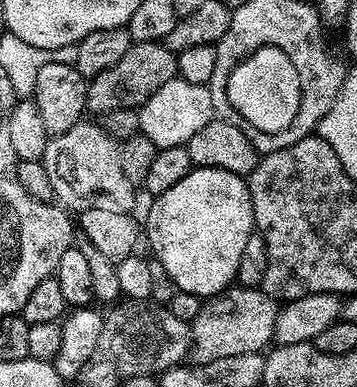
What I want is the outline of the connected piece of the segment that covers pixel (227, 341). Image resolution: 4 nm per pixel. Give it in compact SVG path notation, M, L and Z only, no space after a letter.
M233 285L219 297L209 298L190 322L191 358L205 363L216 361L218 357L263 352L273 340L277 310L277 300L255 287Z

